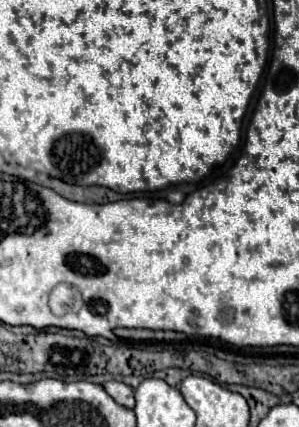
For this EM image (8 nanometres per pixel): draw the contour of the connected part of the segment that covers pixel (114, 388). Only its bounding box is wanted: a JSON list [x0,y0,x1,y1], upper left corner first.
[104,381,134,409]

